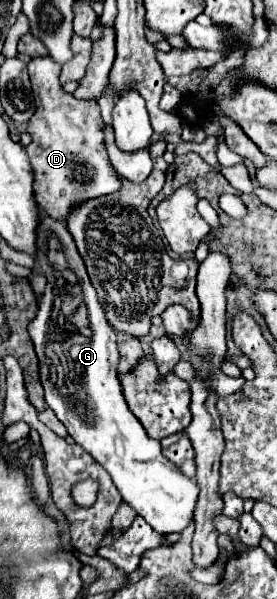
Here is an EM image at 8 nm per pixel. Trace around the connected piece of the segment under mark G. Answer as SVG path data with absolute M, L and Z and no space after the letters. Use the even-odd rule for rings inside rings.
M38 208L38 216L40 222L36 228L36 262L48 278L48 284L44 288L44 294L38 298L38 310L28 324L28 334L38 354L40 382L44 386L46 404L66 426L74 442L102 464L126 504L130 504L156 532L180 532L182 528L186 528L186 524L190 524L194 516L198 484L178 472L178 468L162 454L160 442L150 440L138 418L130 412L122 394L122 384L118 380L120 352L116 332L106 320L104 308L98 302L98 294L90 284L84 260L78 254L74 238L66 228L68 224L54 220L42 208ZM46 232L54 232L60 238L68 254L68 262L80 278L78 298L62 298L58 294L56 278L44 256L48 236Z

